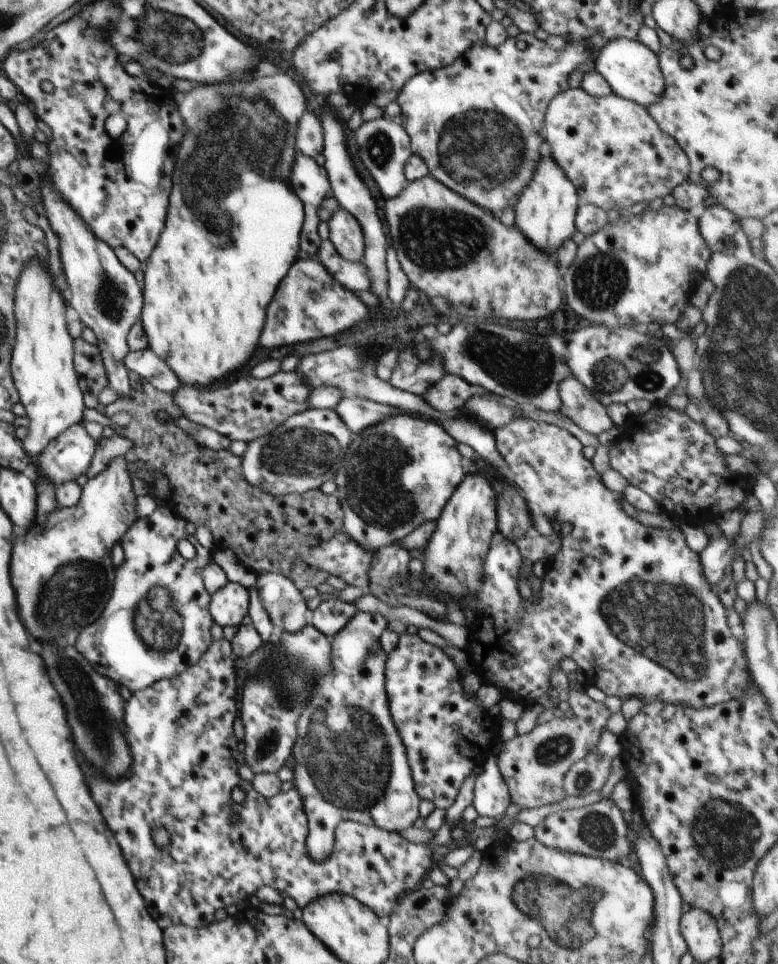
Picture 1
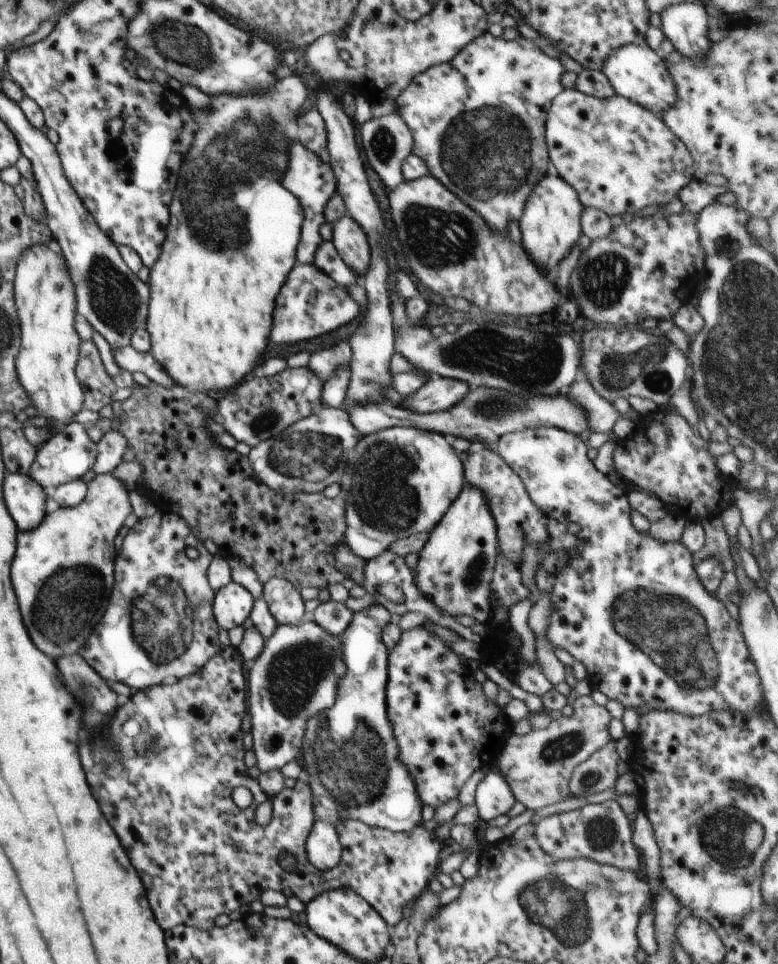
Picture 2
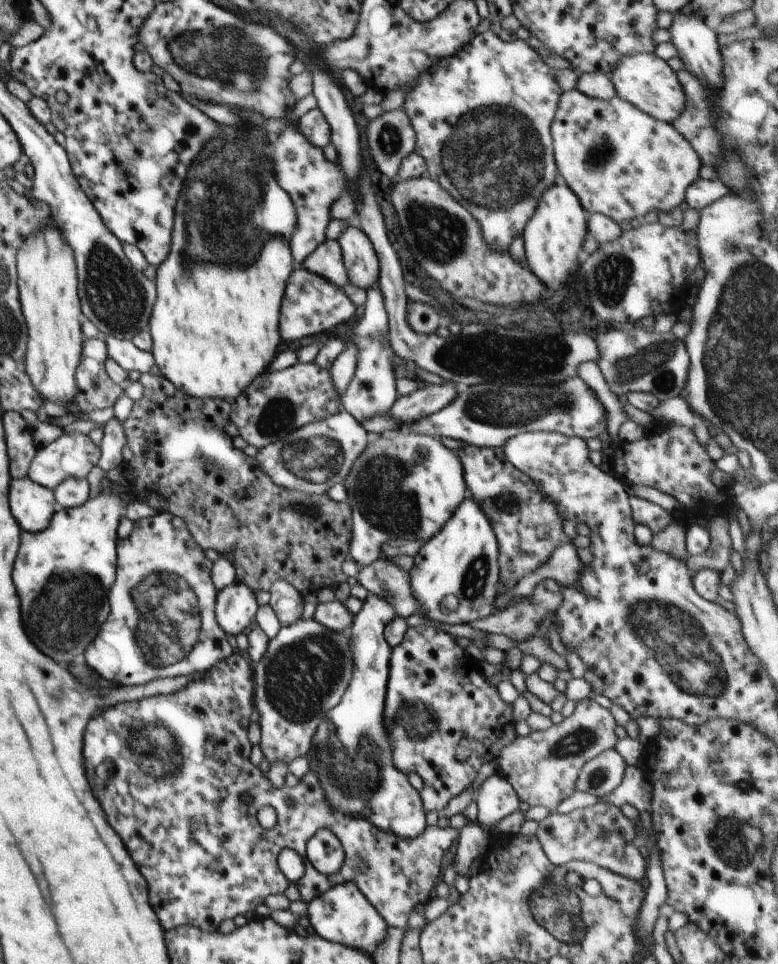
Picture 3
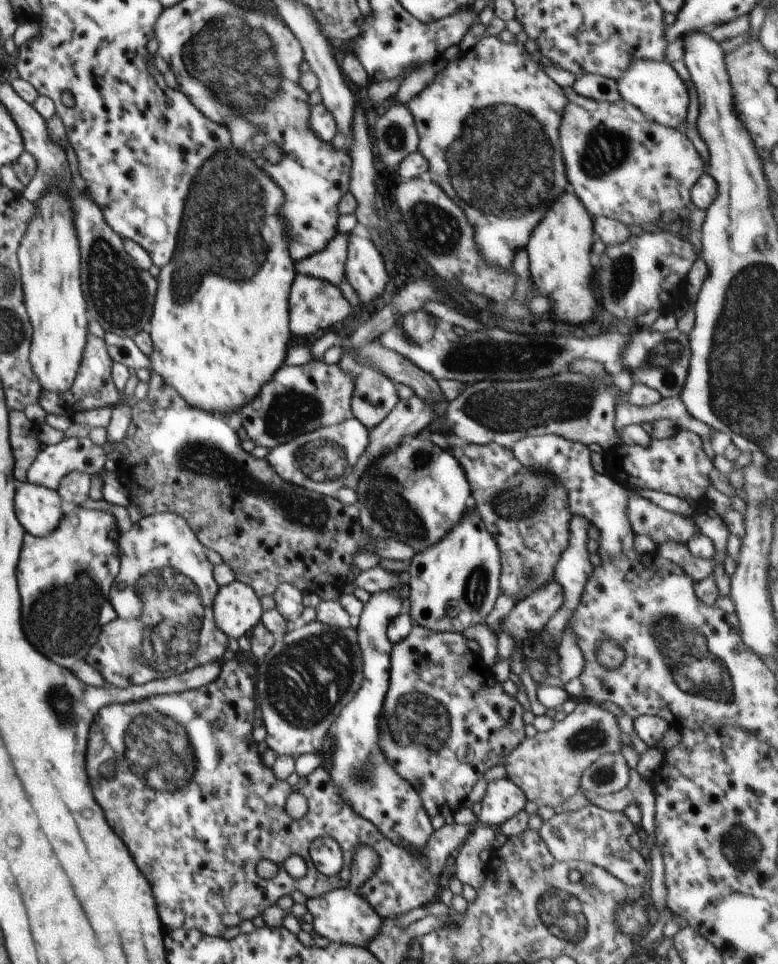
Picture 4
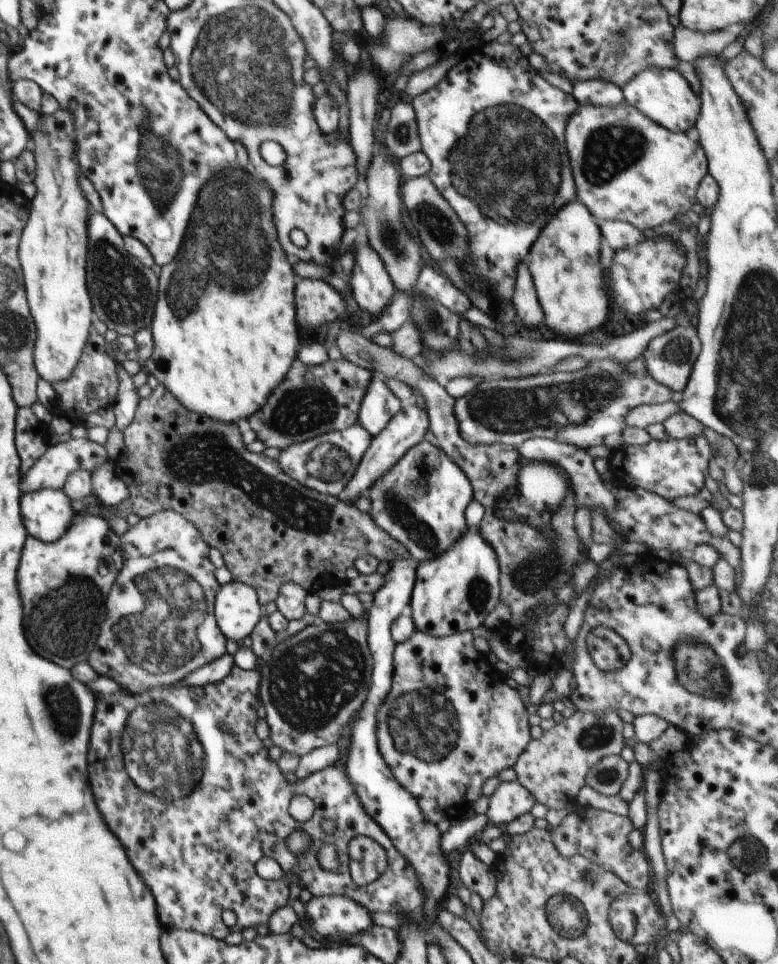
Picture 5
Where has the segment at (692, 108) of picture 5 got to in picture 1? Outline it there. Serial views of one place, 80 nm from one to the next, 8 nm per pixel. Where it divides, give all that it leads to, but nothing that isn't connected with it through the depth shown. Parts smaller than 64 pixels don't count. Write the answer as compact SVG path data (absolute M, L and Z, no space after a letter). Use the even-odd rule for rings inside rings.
M628 39L610 41L600 49L600 54L591 67L608 81L614 94L646 108L659 103L664 94L665 80L657 54L640 41Z

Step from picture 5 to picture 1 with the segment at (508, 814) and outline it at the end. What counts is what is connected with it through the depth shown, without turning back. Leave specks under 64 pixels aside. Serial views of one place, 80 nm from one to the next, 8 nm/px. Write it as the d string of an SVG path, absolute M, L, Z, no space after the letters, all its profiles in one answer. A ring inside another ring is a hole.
M497 755L486 756L481 773L476 778L473 806L479 816L504 816L506 808L513 802L511 794L497 765Z

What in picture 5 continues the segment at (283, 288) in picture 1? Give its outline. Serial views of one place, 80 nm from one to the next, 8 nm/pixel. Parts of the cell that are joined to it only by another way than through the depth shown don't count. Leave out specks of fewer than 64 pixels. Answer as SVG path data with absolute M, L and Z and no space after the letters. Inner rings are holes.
M298 279L294 292L296 324L304 328L319 329L344 316L343 296L330 284L318 279Z

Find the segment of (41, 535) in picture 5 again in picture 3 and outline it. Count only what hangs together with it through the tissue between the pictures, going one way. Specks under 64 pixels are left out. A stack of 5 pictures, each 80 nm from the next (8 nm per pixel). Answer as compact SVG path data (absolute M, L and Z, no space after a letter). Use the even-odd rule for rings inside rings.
M27 476L22 480L12 480L10 484L10 508L22 530L39 533L51 524L55 515L55 494Z

